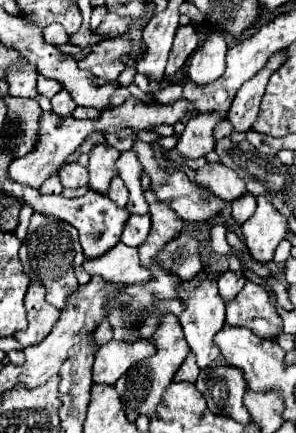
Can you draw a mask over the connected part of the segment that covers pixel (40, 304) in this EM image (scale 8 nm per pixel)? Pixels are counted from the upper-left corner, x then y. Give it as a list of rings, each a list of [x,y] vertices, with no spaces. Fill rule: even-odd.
[[[30,283],[28,293],[24,297],[24,305],[28,311],[28,329],[18,331],[14,339],[18,339],[24,347],[32,347],[36,343],[42,343],[44,337],[52,331],[56,319],[60,317],[60,311],[46,303],[44,299],[44,285]]]

